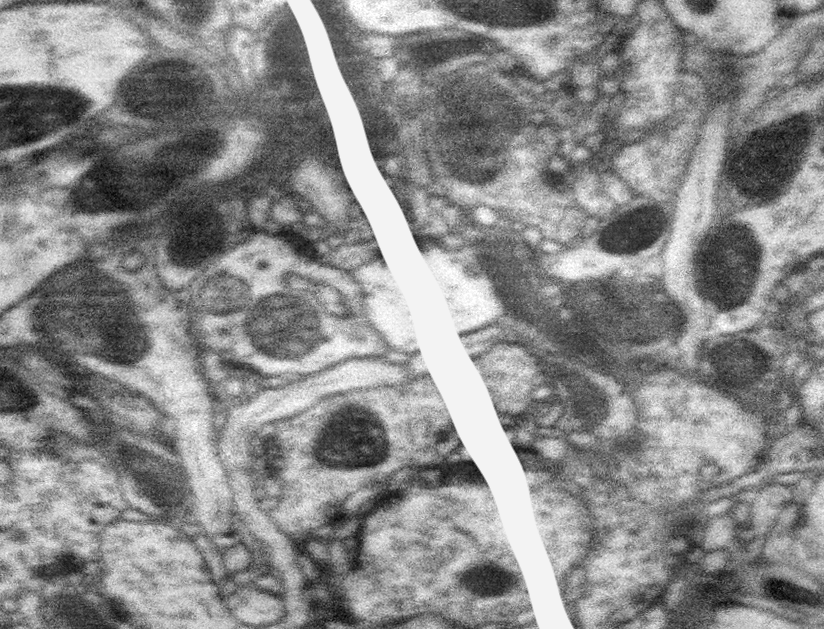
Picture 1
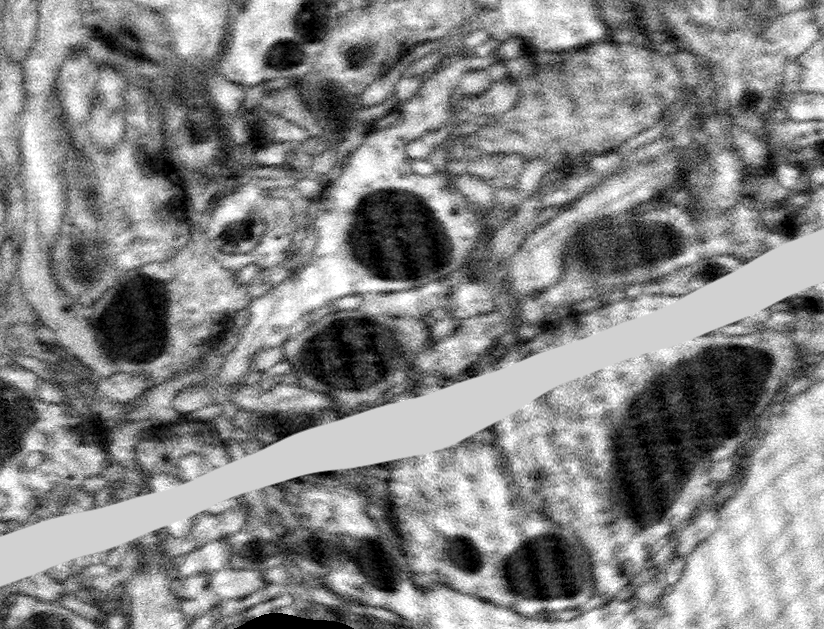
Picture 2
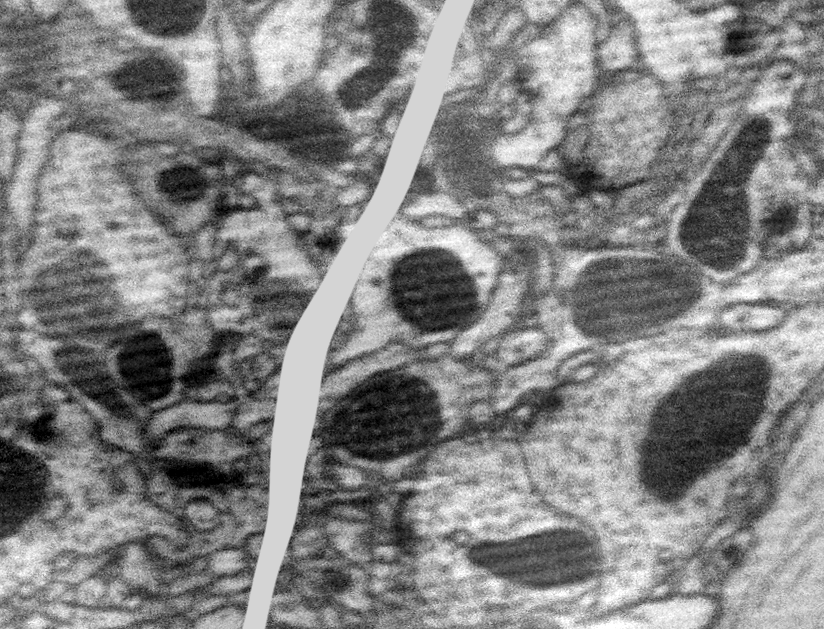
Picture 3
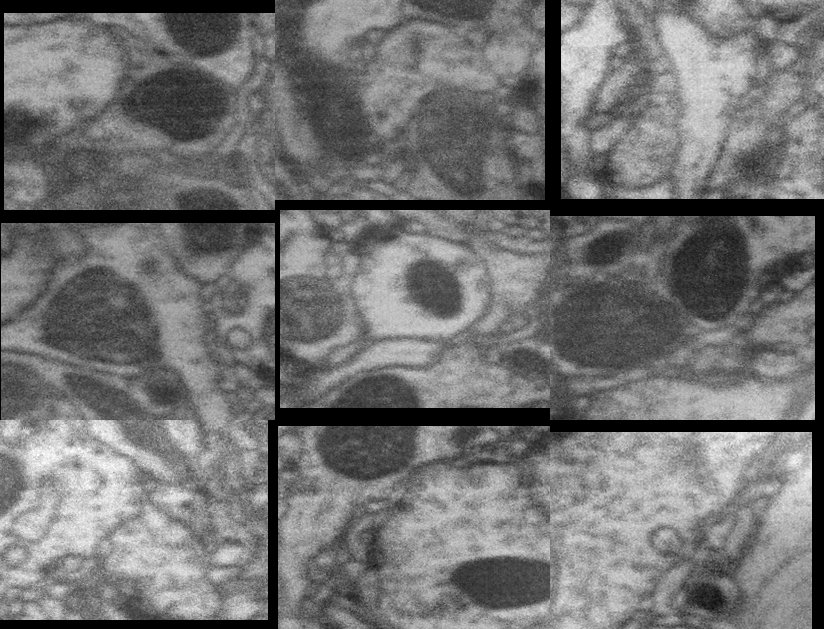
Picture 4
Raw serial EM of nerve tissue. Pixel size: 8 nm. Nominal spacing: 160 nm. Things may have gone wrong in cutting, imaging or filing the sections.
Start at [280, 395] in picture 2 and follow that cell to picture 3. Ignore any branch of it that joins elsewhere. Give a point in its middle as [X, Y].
[221, 448]

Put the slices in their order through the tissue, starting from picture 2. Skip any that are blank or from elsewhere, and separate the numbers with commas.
2, 3, 4, 1

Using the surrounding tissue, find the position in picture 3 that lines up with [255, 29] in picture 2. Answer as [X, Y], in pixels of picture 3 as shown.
[243, 74]

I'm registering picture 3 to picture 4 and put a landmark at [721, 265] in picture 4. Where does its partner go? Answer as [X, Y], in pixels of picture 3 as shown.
[727, 226]

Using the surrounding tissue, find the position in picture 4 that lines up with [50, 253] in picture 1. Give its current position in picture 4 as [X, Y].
[64, 261]

